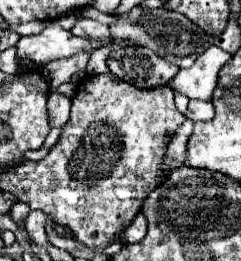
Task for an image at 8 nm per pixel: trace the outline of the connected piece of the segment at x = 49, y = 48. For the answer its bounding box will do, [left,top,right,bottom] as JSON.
[16,20,104,64]

